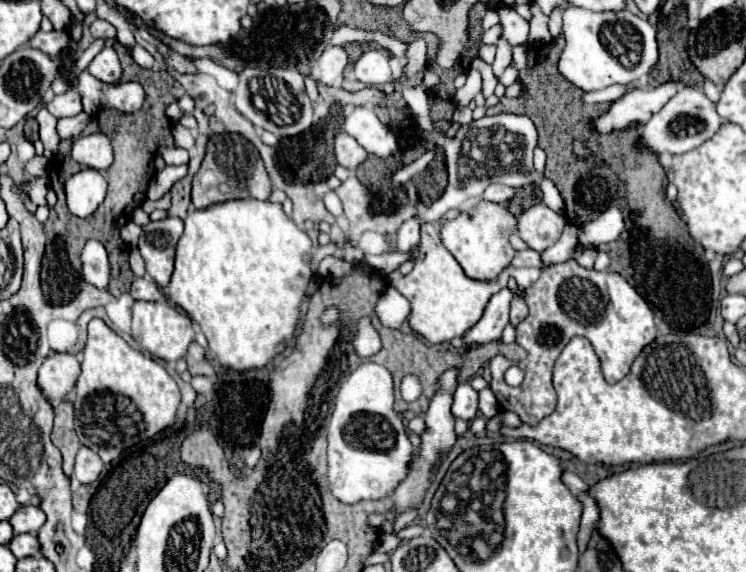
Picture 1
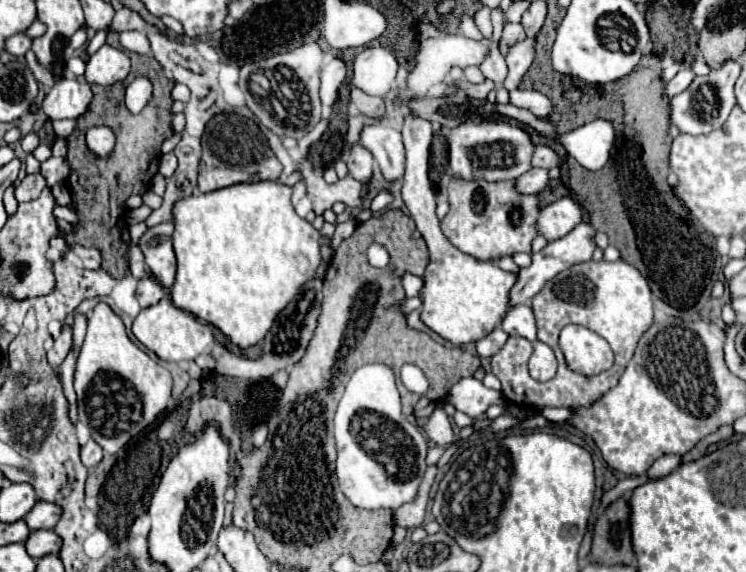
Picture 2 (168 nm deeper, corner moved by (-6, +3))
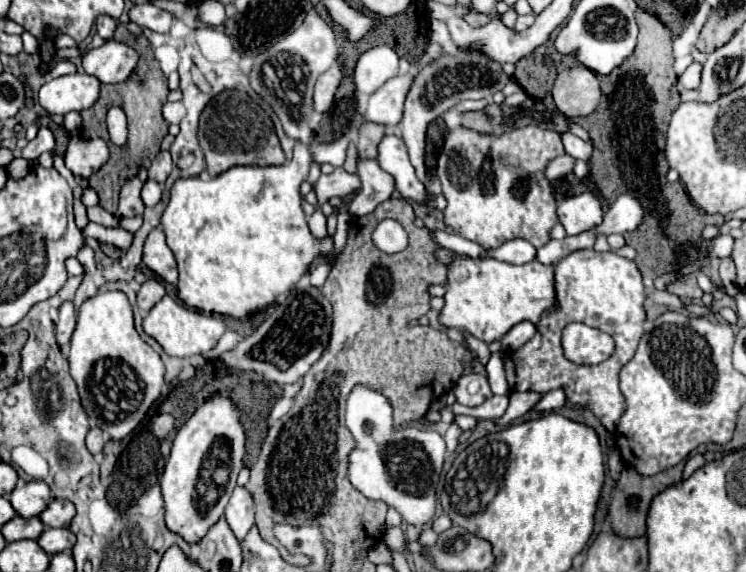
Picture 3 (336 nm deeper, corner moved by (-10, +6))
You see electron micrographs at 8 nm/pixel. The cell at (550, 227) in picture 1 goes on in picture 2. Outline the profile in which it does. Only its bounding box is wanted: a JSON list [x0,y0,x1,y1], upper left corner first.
[537,196,581,242]

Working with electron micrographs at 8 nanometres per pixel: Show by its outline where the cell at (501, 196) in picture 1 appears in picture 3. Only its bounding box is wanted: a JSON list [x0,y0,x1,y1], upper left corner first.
[547,155,575,181]

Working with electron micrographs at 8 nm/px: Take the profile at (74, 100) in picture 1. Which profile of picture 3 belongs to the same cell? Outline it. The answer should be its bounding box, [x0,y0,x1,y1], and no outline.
[39,73,101,115]

